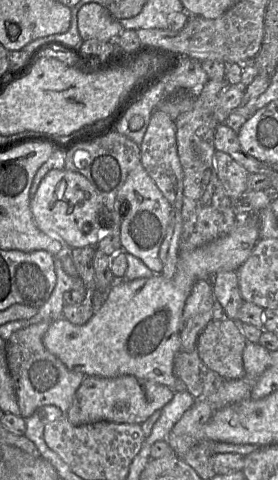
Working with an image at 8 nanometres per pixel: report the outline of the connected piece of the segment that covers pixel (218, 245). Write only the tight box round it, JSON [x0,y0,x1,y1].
[43,216,259,391]

